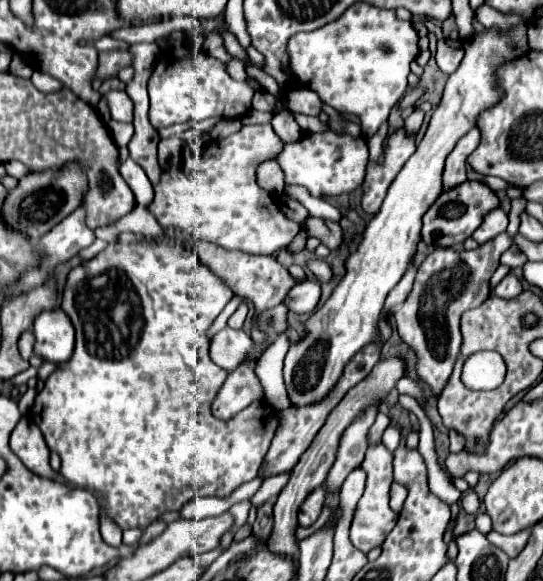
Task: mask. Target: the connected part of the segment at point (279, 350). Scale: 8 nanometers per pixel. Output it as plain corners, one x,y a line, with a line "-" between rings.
280,334
280,338
272,342
272,346
260,356
256,364
256,376
260,378
266,400
274,410
286,410
290,406
284,380
282,380
282,362
288,348
290,348
288,338

